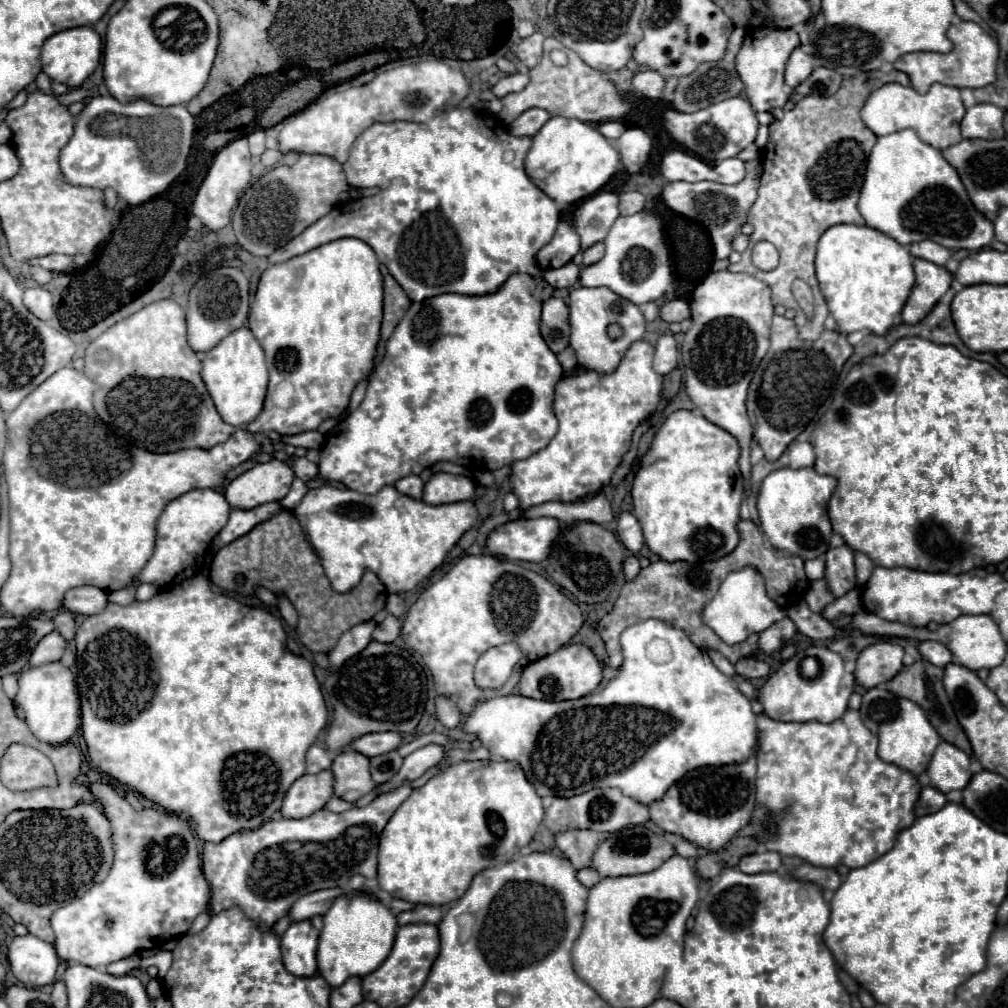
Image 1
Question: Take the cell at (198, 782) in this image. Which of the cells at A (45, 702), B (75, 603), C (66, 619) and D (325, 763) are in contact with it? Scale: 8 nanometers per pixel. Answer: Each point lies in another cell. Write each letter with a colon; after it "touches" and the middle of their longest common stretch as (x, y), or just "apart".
A: touches (79, 700)
B: touches (97, 613)
C: touches (75, 632)
D: touches (305, 756)

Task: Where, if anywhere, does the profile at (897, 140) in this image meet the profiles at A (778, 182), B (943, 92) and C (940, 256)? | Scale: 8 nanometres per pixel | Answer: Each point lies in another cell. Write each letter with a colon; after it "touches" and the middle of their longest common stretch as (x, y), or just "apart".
A: touches (863, 181)
B: touches (916, 135)
C: touches (932, 241)

